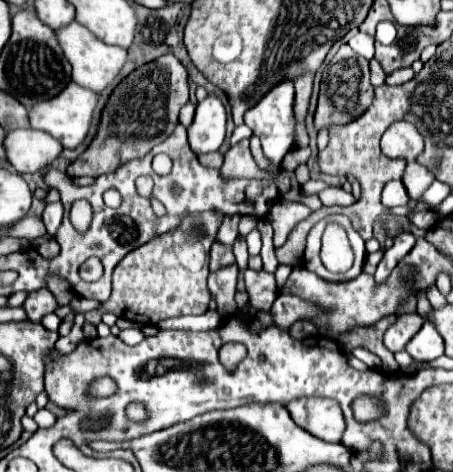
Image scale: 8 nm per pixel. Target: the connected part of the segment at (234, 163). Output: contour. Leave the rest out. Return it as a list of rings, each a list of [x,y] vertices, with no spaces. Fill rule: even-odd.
[[[242,139],[238,145],[230,147],[224,155],[224,163],[222,163],[222,171],[224,177],[245,177],[259,178],[268,177],[268,173],[263,170],[256,169],[256,161],[250,153],[248,147],[248,139]]]

